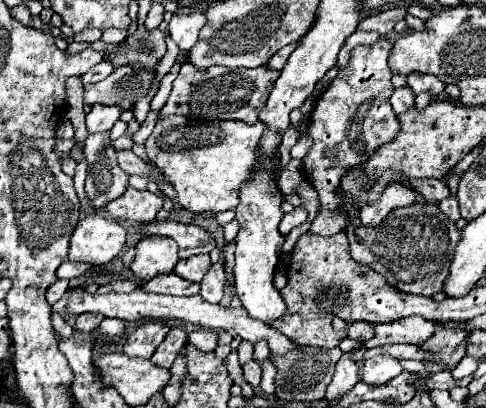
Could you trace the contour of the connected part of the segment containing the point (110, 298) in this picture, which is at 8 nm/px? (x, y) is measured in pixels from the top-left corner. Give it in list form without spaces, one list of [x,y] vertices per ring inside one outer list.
[[[69,288],[67,310],[73,316],[79,316],[83,312],[99,312],[107,318],[125,318],[129,322],[145,322],[145,320],[177,322],[177,320],[181,320],[181,322],[189,322],[189,324],[195,324],[195,326],[215,330],[215,332],[223,330],[223,332],[241,336],[243,340],[251,342],[253,346],[259,340],[267,340],[271,358],[283,358],[287,352],[299,350],[299,344],[293,342],[291,338],[283,336],[279,330],[269,328],[267,324],[261,324],[261,322],[249,318],[245,308],[223,308],[219,304],[209,304],[207,300],[203,300],[201,294],[195,294],[195,296],[161,296],[161,294],[145,294],[145,292],[141,292],[141,288],[137,288],[131,294],[115,294],[115,292],[93,294],[93,292],[87,292],[85,288]]]

